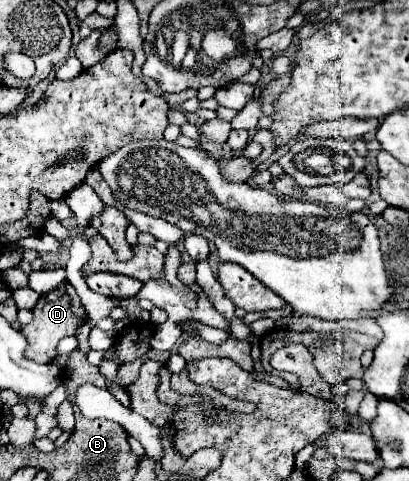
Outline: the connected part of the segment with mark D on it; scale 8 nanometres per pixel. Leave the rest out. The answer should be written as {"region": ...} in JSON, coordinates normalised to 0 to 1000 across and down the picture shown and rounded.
{"region":[[[161,584],[149,588],[139,601],[100,613],[95,630],[81,642],[81,667],[66,676],[51,676],[51,696],[61,696],[71,721],[61,738],[81,746],[86,755],[125,755],[134,746],[134,721],[159,696],[183,696],[183,688],[208,667],[208,642],[193,626],[188,605]]]}

